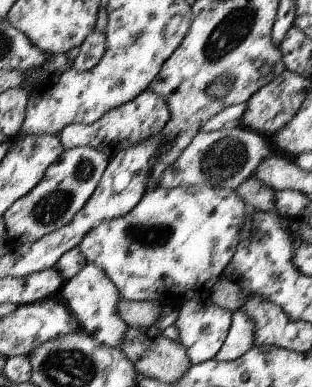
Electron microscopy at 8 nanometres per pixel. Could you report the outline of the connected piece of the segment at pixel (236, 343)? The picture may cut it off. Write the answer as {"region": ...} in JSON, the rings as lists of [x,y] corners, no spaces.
{"region":[[[244,311],[232,312],[232,322],[222,348],[215,354],[219,361],[233,361],[240,358],[254,346],[254,323]]]}

